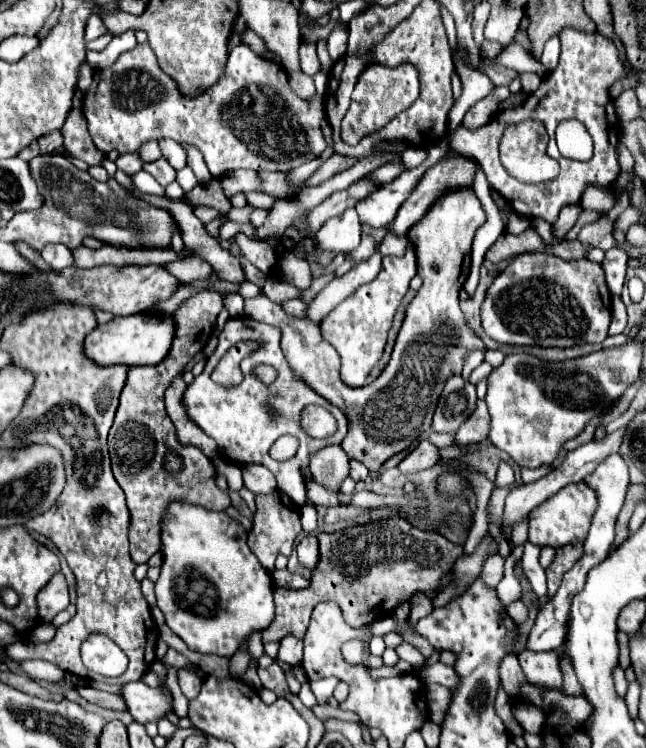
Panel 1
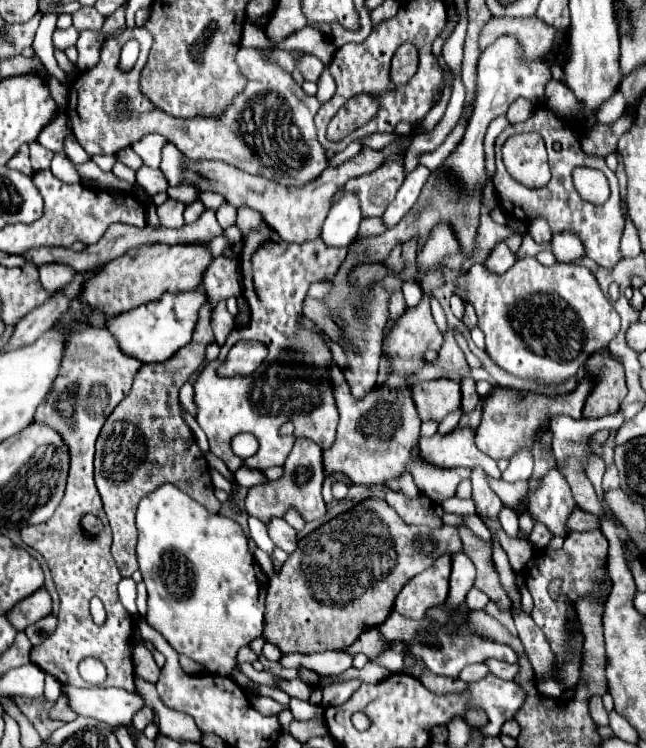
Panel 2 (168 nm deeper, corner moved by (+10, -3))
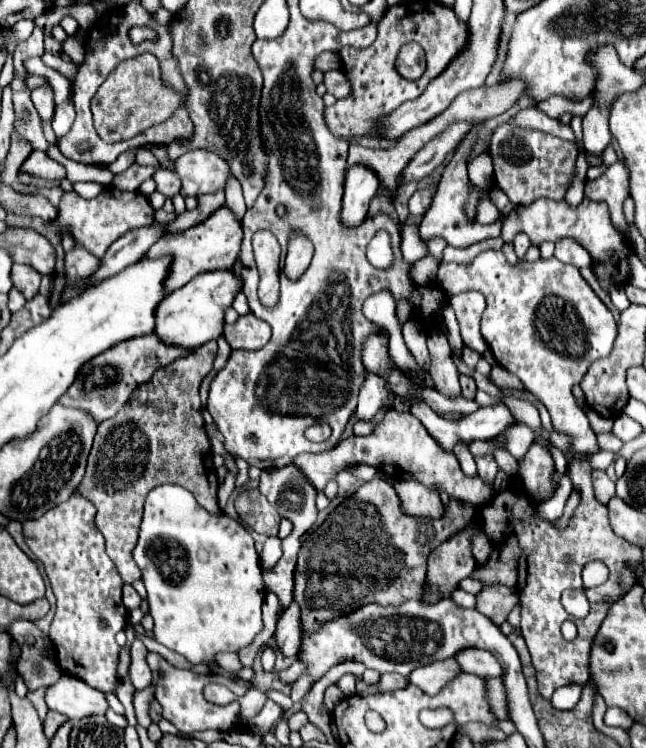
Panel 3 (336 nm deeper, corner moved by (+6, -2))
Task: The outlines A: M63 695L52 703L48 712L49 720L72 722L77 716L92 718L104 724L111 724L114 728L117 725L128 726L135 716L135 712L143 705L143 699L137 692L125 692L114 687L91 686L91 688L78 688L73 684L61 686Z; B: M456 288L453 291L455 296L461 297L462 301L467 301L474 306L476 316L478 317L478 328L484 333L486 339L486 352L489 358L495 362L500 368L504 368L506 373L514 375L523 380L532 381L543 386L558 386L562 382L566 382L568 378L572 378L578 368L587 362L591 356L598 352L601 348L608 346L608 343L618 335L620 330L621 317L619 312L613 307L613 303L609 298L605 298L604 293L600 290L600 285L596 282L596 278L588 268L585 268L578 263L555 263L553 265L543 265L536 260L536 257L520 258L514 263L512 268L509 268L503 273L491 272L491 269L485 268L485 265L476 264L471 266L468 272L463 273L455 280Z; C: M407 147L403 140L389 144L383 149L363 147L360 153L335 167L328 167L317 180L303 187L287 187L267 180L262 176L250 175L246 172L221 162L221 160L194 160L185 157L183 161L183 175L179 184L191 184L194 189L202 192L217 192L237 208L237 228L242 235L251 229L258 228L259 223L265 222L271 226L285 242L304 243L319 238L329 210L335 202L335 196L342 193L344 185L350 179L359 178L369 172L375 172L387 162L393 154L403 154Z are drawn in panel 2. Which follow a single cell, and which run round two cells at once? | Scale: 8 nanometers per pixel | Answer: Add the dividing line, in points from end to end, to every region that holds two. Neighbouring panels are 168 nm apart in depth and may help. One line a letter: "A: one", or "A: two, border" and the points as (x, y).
A: two, border (63, 695), (66, 705), (77, 715)
B: one
C: two, border (237, 208), (243, 204), (249, 205), (261, 215), (263, 220)

